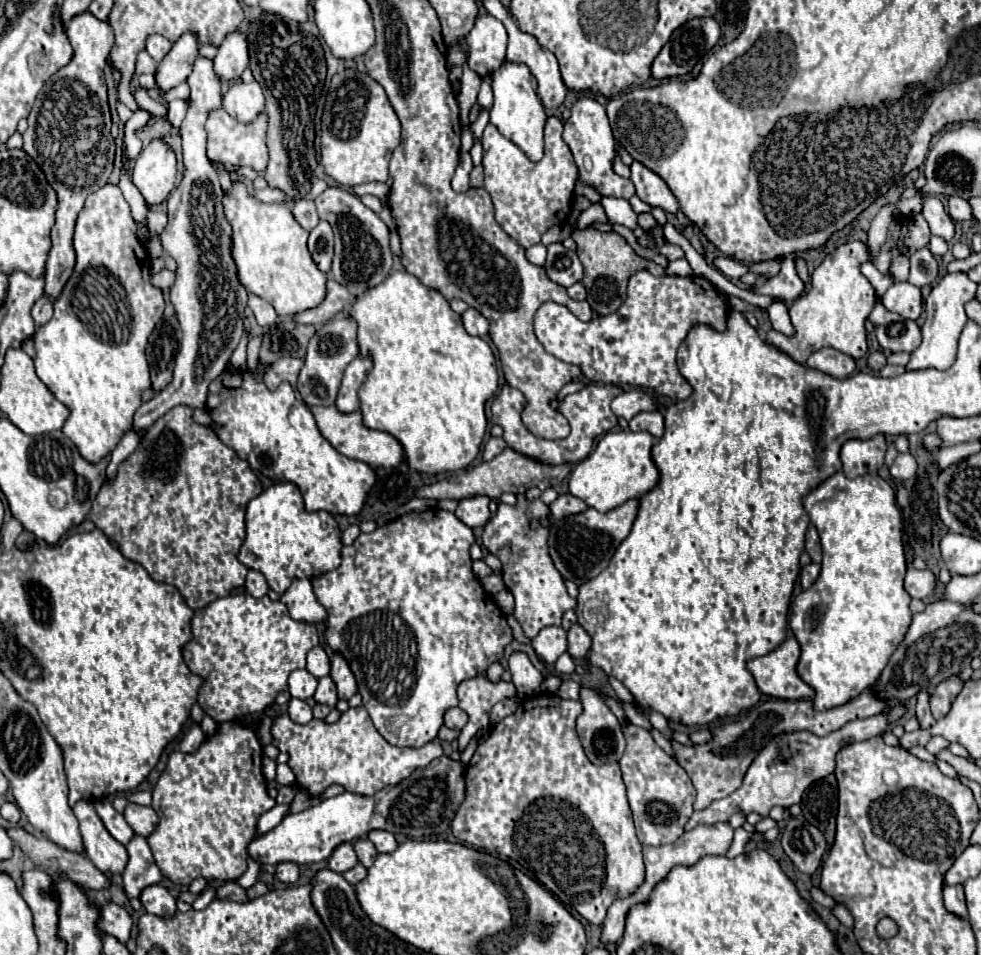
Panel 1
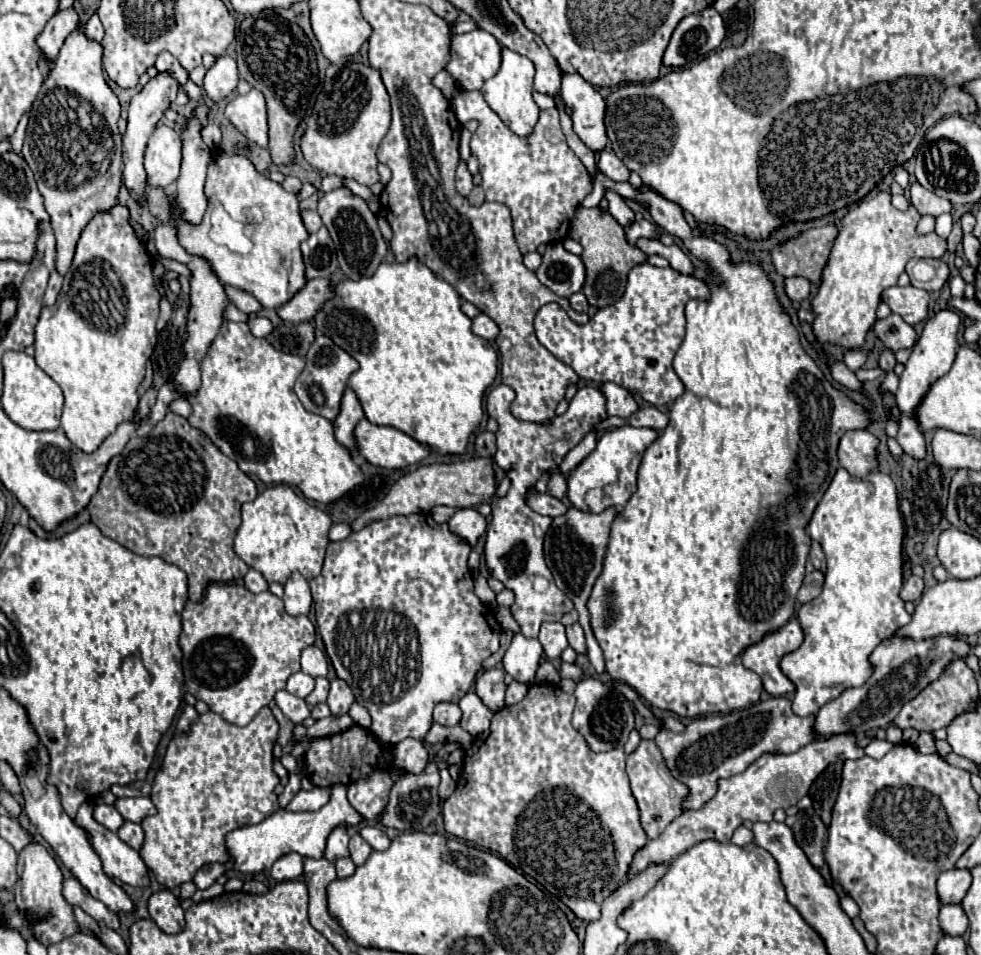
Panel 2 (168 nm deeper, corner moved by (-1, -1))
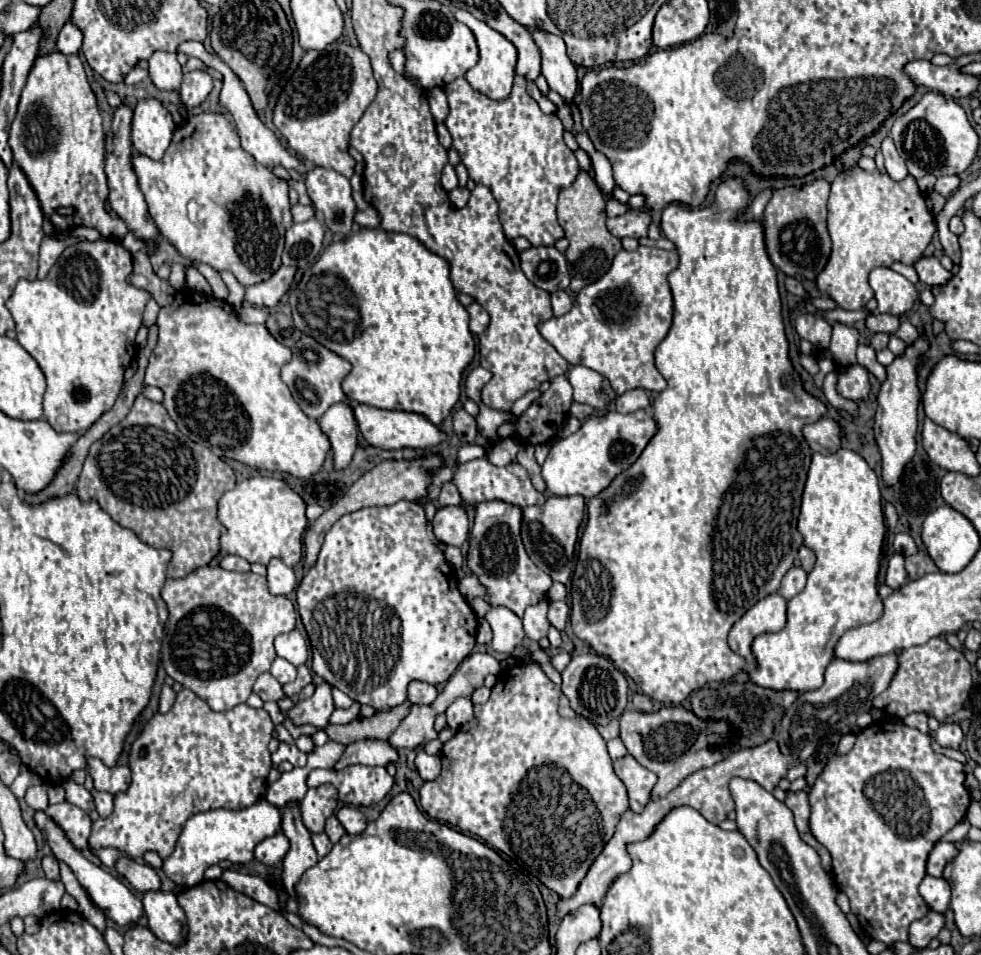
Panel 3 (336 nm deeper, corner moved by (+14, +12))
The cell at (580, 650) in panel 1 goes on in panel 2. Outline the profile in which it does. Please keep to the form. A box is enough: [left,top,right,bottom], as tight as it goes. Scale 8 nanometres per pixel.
[567,623,587,653]

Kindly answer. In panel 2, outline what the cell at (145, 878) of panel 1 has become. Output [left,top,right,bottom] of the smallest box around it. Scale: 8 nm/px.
[117,821,143,849]

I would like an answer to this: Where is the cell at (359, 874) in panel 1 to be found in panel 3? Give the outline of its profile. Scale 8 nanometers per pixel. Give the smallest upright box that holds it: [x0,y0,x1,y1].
[312,834,332,858]

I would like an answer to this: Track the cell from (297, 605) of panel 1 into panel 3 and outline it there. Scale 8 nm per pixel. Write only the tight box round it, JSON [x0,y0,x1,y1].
[268,558,296,596]

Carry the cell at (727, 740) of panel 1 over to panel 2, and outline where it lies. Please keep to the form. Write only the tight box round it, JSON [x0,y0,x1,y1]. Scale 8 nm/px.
[655,697,815,809]

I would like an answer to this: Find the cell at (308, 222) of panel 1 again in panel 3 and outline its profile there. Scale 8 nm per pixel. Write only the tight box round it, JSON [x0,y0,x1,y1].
[292,204,314,222]

